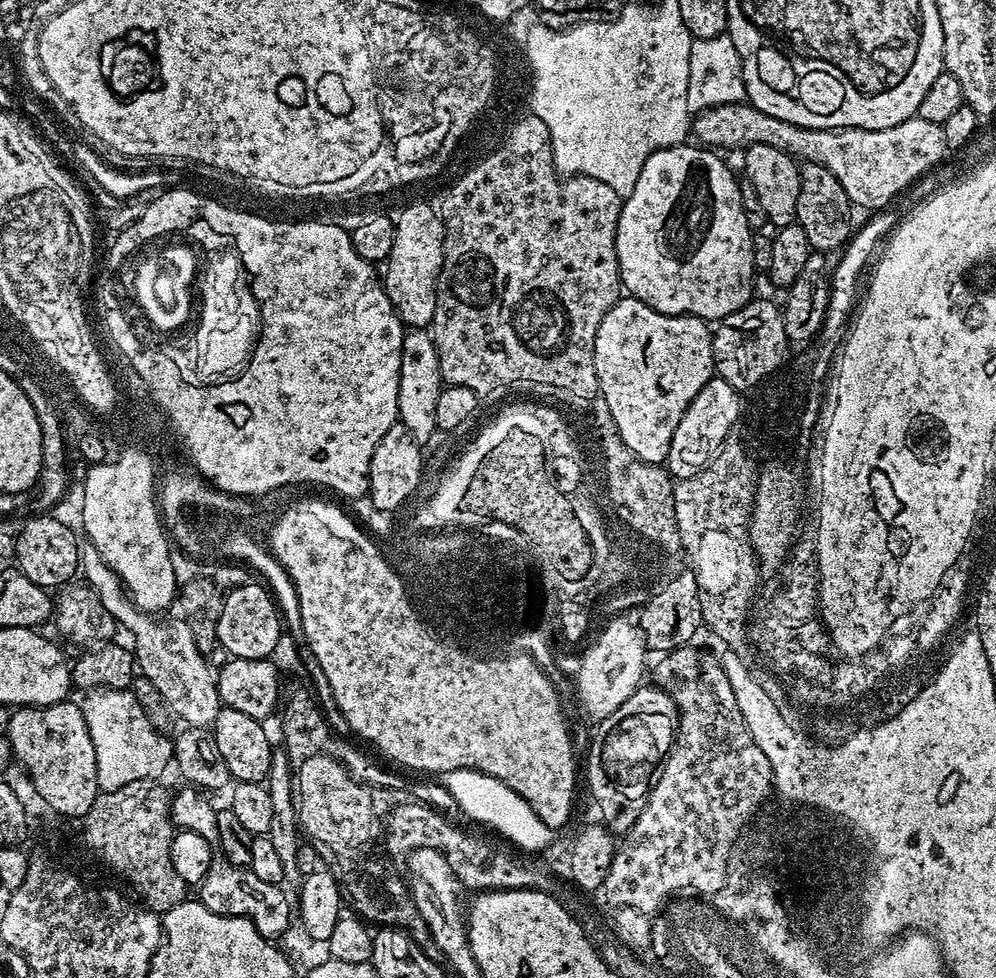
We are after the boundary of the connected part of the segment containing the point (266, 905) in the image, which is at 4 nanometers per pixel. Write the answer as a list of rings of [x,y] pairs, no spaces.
[[[184,786],[180,793],[172,796],[172,823],[177,829],[193,832],[206,838],[210,842],[212,861],[210,870],[204,881],[198,886],[198,899],[206,910],[214,910],[214,914],[223,916],[241,916],[250,922],[262,934],[262,938],[276,942],[279,936],[294,924],[294,904],[288,901],[288,896],[283,887],[270,882],[262,882],[257,878],[252,869],[245,866],[239,868],[234,866],[222,854],[222,841],[218,838],[218,826],[216,825],[217,805],[212,805],[207,800],[205,793],[195,786]]]

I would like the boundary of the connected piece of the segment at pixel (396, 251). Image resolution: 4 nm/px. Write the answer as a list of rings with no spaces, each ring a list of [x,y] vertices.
[[[408,204],[400,213],[395,213],[394,223],[396,226],[394,246],[383,265],[384,272],[382,268],[382,283],[392,303],[392,309],[398,314],[400,321],[409,329],[424,330],[431,325],[434,318],[436,283],[438,274],[442,270],[442,258],[444,257],[444,222],[433,205],[431,208],[428,204]]]

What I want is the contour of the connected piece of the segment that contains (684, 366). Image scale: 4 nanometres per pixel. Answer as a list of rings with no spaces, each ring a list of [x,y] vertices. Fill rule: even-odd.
[[[625,295],[602,318],[598,334],[594,338],[594,366],[600,383],[599,395],[613,416],[617,432],[629,450],[648,465],[663,465],[668,458],[670,438],[686,414],[686,406],[694,402],[694,394],[712,379],[712,332],[705,321],[697,316],[667,316],[646,302]]]

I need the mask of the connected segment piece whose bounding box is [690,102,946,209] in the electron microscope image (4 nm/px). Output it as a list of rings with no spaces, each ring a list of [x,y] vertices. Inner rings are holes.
[[[743,102],[716,105],[695,113],[690,132],[701,145],[713,150],[746,150],[752,144],[761,144],[774,146],[774,150],[782,150],[797,161],[826,166],[842,182],[842,190],[846,190],[857,209],[886,207],[907,184],[914,183],[946,155],[943,127],[926,122],[918,114],[886,130],[803,128],[782,122],[782,118],[774,118],[774,114],[766,114]]]

